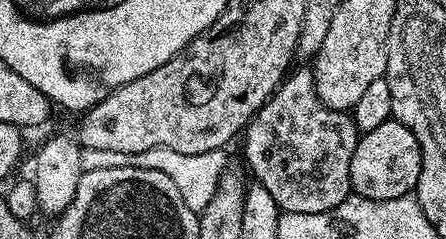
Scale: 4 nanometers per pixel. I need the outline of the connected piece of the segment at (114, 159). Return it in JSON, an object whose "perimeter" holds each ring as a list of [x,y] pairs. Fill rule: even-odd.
{"perimeter":[[[80,148],[79,150],[84,172],[109,170],[110,168],[148,168],[149,170],[161,170],[161,174],[169,174],[169,178],[173,178],[173,186],[181,190],[181,198],[185,198],[185,206],[189,206],[189,210],[193,210],[196,214],[202,212],[205,206],[209,206],[209,198],[213,198],[219,177],[225,170],[224,154],[223,148],[209,150],[205,154],[177,154],[177,150],[168,148],[141,150],[141,154],[121,154],[114,150],[93,150],[92,148]]]}

